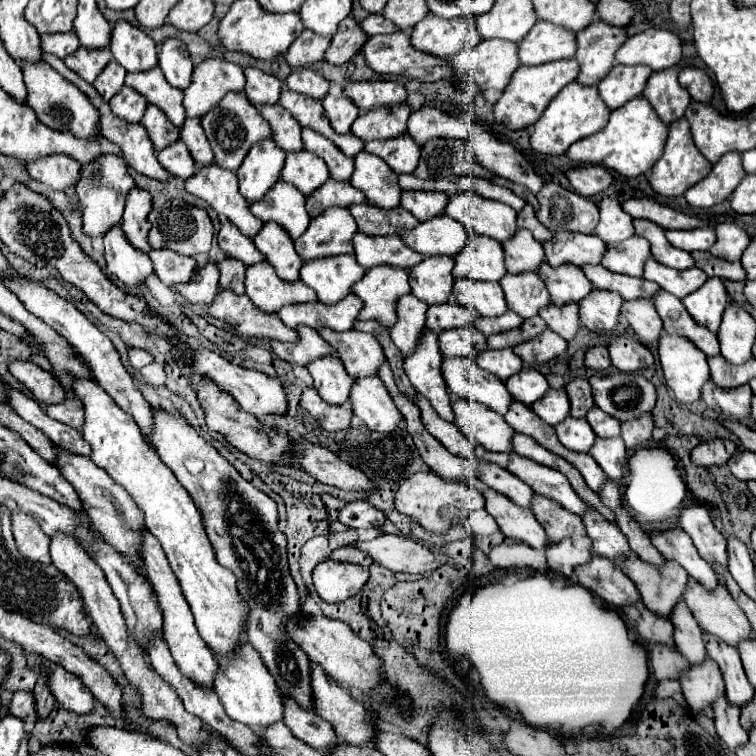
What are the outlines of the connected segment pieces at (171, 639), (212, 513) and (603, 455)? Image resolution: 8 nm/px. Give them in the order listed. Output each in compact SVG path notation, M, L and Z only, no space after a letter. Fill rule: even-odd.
M144 528L140 534L142 542L140 542L140 558L144 562L144 572L150 578L150 584L154 588L154 592L158 594L158 602L160 608L164 612L164 638L168 640L168 646L172 648L172 656L176 660L176 666L180 668L180 672L184 672L184 676L188 676L190 680L196 680L196 684L200 684L200 688L212 688L214 690L214 678L218 674L218 660L214 658L214 654L210 652L210 648L206 646L206 642L200 638L196 626L194 626L194 616L192 610L188 608L188 602L184 600L182 588L168 564L168 558L164 556L164 550L160 548L160 544L156 544L156 538Z
M154 410L154 422L156 428L152 434L152 442L158 456L176 474L178 482L198 504L218 562L236 574L238 590L252 608L248 620L248 644L260 654L280 692L296 700L300 708L316 712L310 684L310 660L284 634L284 624L296 616L300 600L296 584L288 572L286 536L276 526L276 502L268 494L246 482L238 474L238 470L210 442L198 436L182 416ZM188 466L202 466L202 470L192 474Z
M596 438L596 444L590 450L590 456L614 482L622 480L622 474L628 466L628 452L620 438Z

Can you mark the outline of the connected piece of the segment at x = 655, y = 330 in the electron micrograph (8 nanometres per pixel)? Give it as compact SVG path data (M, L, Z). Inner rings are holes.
M634 300L622 304L622 316L630 322L636 338L646 344L654 346L662 334L662 320L650 300Z

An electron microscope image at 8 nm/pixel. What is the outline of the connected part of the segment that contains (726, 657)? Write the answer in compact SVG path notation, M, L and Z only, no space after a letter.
M704 634L704 644L708 650L708 656L716 660L722 672L722 678L726 684L726 698L730 700L730 704L744 708L754 698L754 688L746 680L738 650L720 640L714 640L708 634Z

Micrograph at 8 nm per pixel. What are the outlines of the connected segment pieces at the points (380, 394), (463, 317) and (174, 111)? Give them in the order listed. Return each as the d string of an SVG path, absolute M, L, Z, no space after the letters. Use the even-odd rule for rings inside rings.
M378 376L360 378L352 386L350 402L354 408L354 414L362 410L362 420L366 426L374 432L394 432L402 426L402 414L394 406L394 400L384 388L384 382Z
M456 302L452 304L440 304L440 306L430 306L428 308L428 318L426 318L426 326L440 334L444 330L456 330L456 328L464 328L474 324L476 320L476 312L472 308L464 308Z
M154 68L150 72L126 74L126 86L140 92L142 96L146 96L148 104L158 106L176 128L182 128L182 124L186 120L186 112L184 112L184 104L182 104L184 92L180 88L170 86L164 80L164 74L160 72L160 68Z

